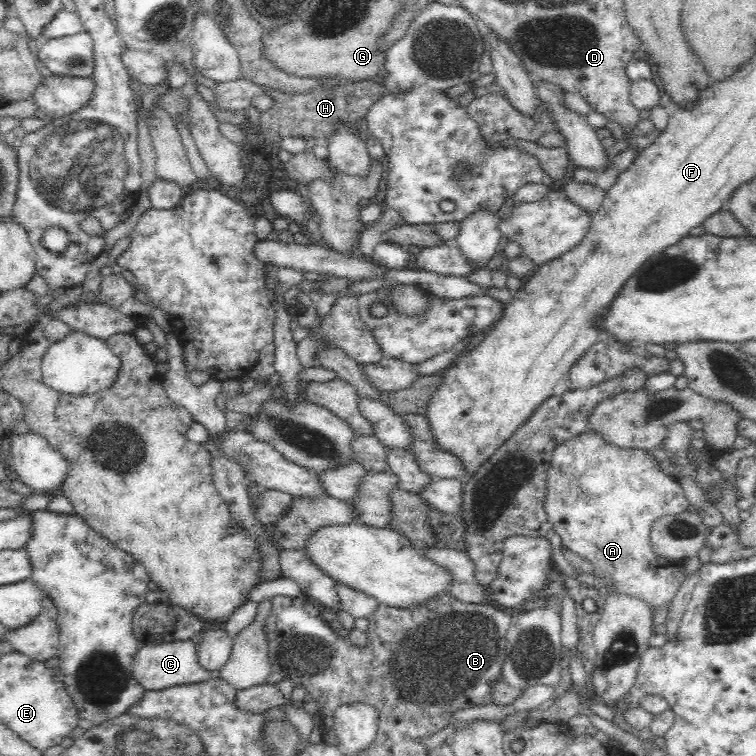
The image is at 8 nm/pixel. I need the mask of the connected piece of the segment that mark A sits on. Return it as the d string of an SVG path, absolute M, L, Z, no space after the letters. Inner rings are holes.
M587 430L564 441L554 448L545 480L544 510L552 530L560 535L563 546L586 557L601 574L609 576L619 592L648 601L655 612L662 608L669 610L684 582L684 568L679 562L656 555L648 538L652 524L659 517L687 510L689 502L682 485L664 471L652 450L616 446L596 430Z

